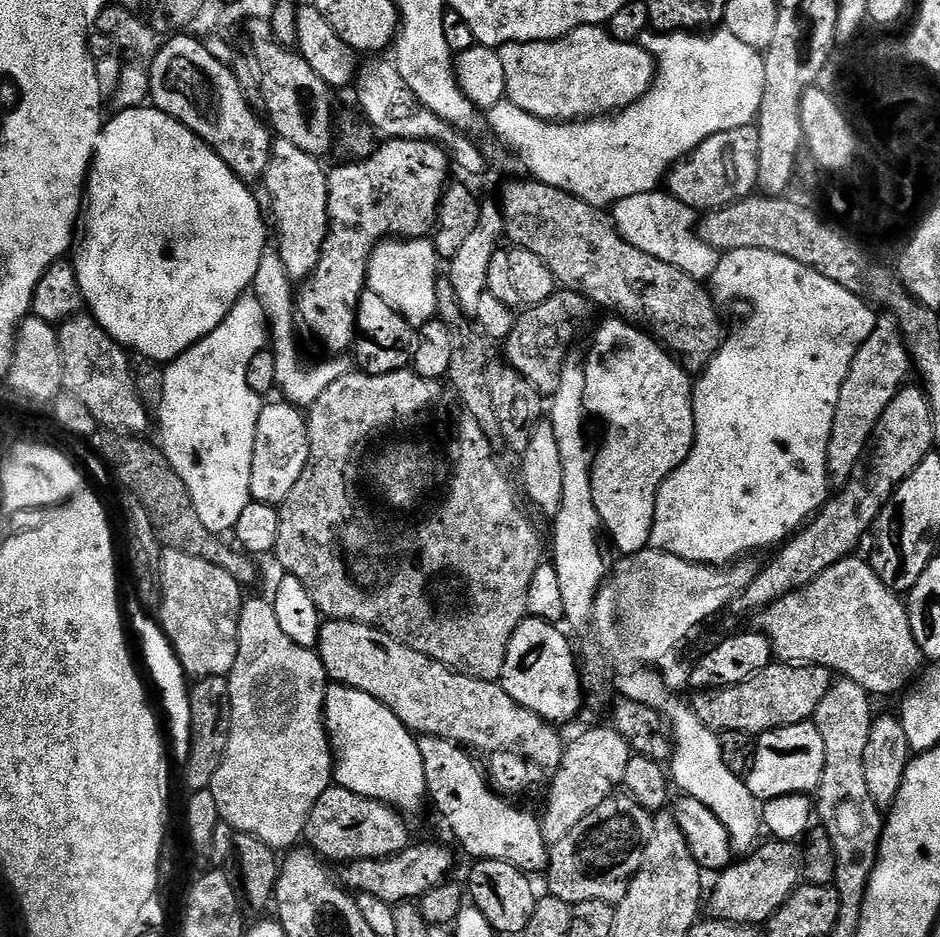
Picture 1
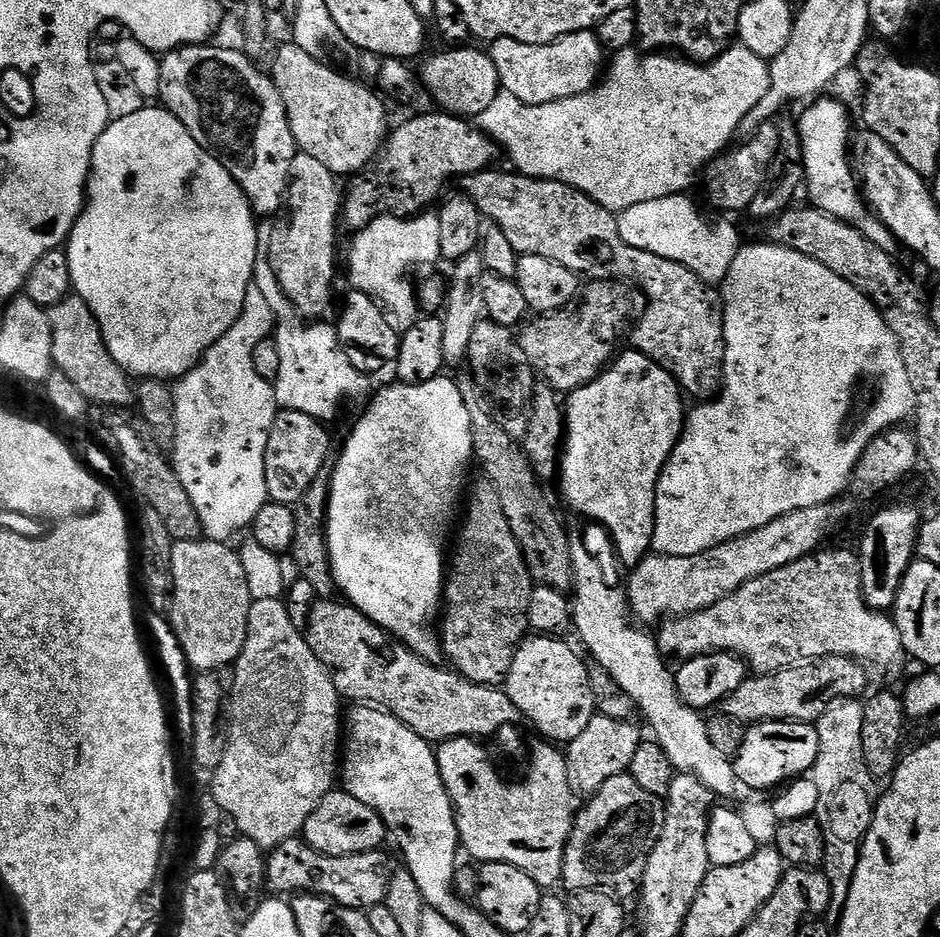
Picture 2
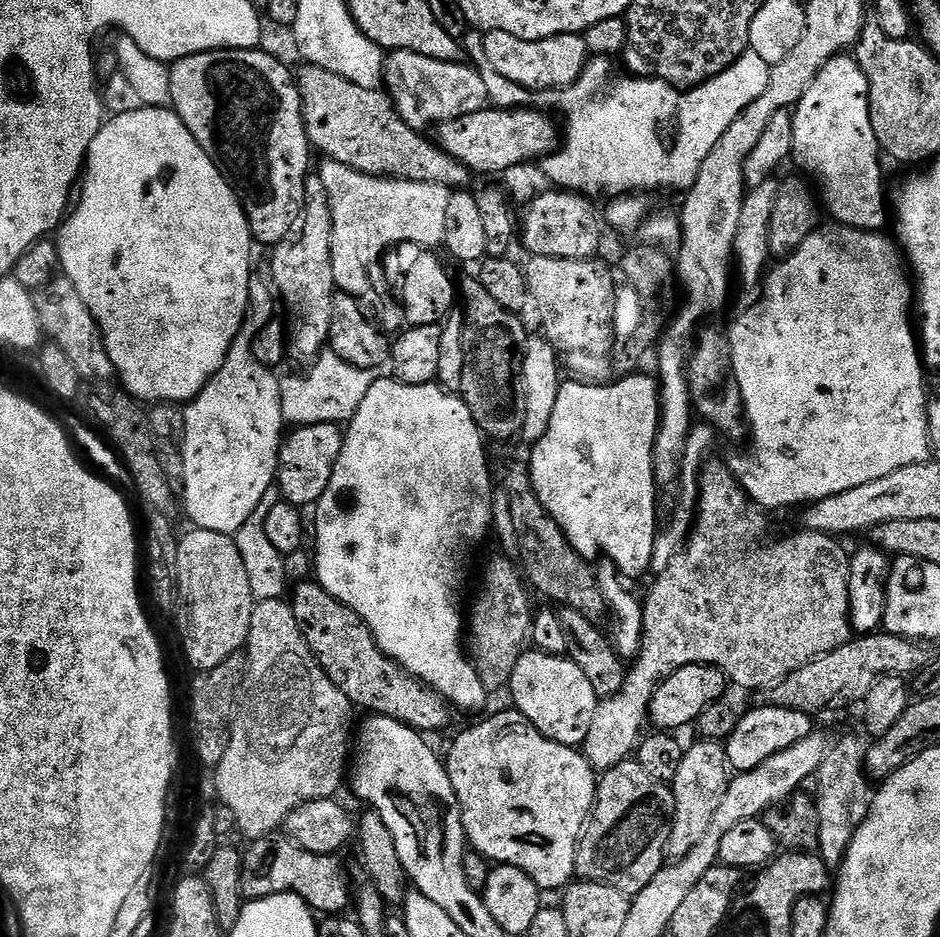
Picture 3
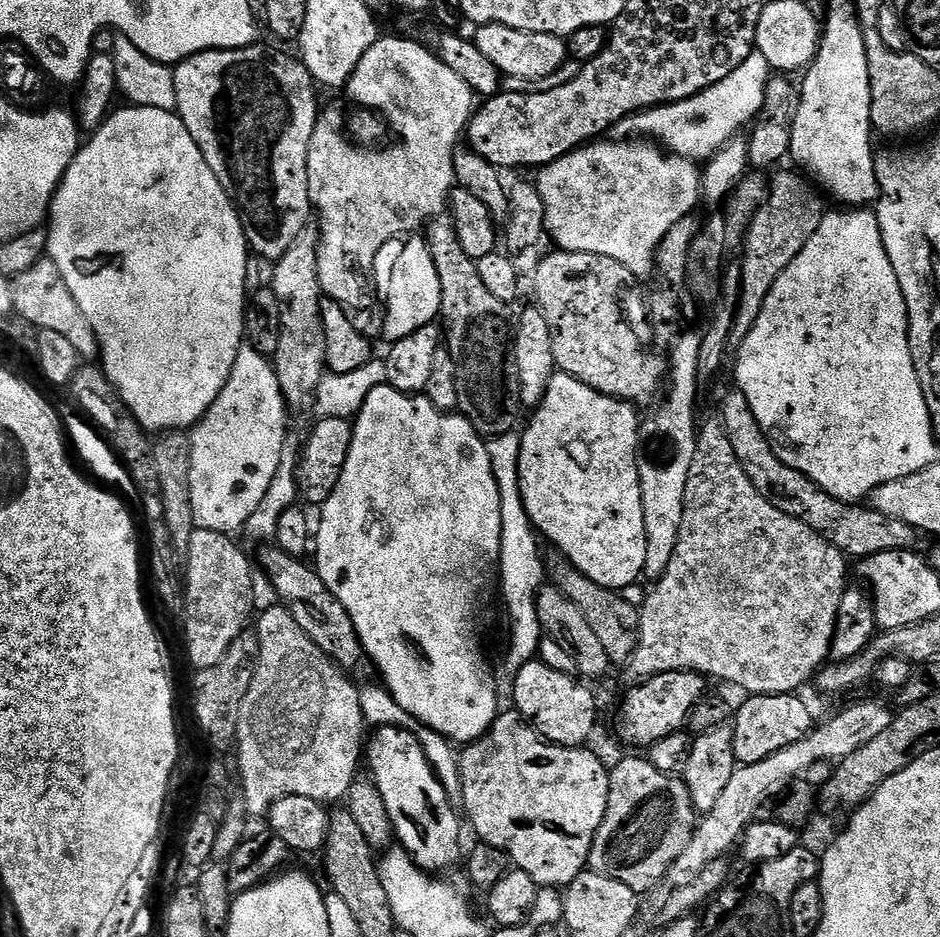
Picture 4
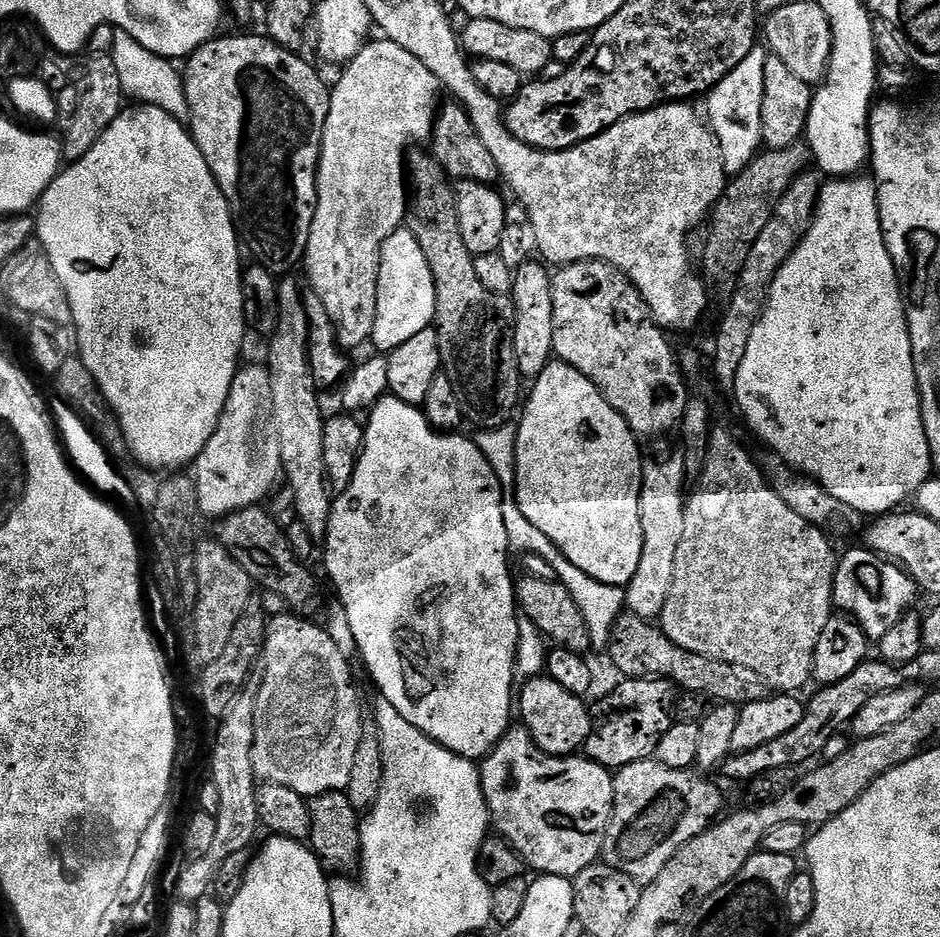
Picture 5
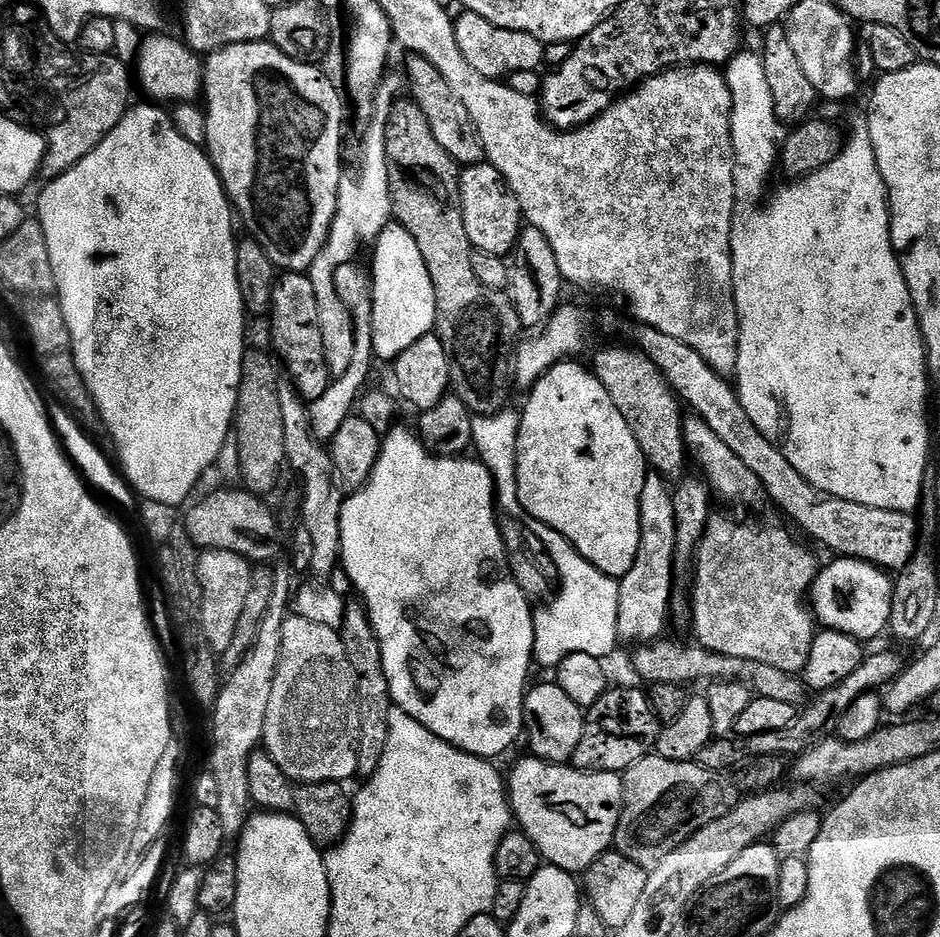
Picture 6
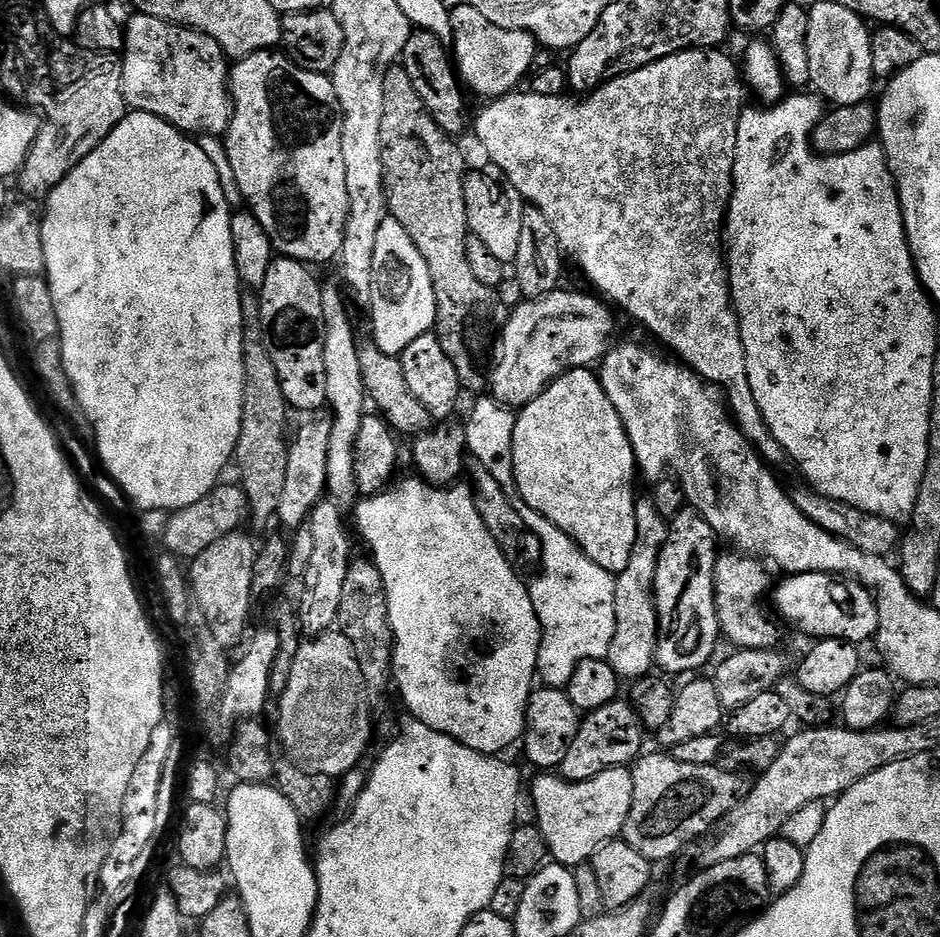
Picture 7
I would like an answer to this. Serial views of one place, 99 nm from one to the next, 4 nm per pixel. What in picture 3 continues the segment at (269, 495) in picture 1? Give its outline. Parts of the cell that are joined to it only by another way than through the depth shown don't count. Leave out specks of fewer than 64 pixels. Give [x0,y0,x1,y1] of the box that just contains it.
[275,423,344,506]

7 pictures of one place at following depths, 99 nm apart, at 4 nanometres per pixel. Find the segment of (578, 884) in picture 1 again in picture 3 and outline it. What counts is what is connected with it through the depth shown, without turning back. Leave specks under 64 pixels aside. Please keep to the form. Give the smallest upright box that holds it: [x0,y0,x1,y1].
[576,758,675,898]

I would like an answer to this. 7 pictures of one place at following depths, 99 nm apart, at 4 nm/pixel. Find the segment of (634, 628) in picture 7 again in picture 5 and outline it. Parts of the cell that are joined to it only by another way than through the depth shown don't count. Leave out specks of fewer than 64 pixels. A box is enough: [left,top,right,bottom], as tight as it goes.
[626,450,686,621]

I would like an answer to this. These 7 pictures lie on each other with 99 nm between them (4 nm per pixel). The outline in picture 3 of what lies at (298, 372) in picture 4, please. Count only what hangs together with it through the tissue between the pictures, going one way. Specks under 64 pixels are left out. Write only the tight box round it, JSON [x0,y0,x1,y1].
[271,175,338,362]

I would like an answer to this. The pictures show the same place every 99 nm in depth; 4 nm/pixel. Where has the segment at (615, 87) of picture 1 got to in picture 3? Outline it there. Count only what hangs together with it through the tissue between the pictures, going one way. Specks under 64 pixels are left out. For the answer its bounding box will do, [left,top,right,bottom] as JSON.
[483,32,590,92]

